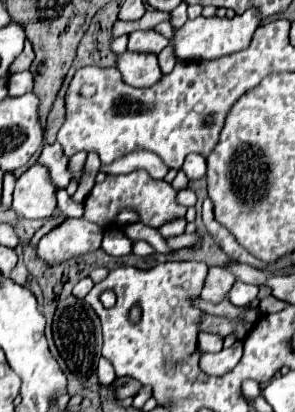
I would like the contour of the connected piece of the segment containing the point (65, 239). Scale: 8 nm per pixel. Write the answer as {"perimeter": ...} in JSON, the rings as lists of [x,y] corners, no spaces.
{"perimeter":[[[69,218],[39,240],[37,254],[47,264],[59,264],[97,250],[101,246],[101,238],[103,230],[95,222]]]}

